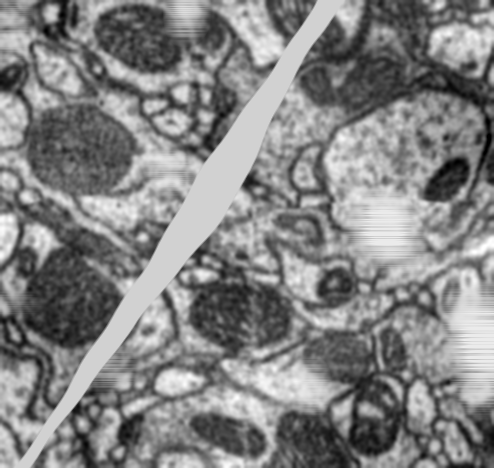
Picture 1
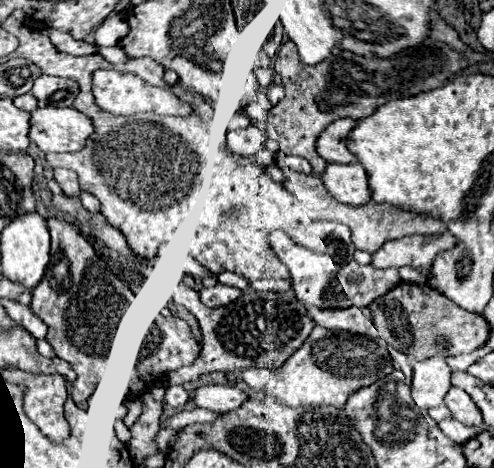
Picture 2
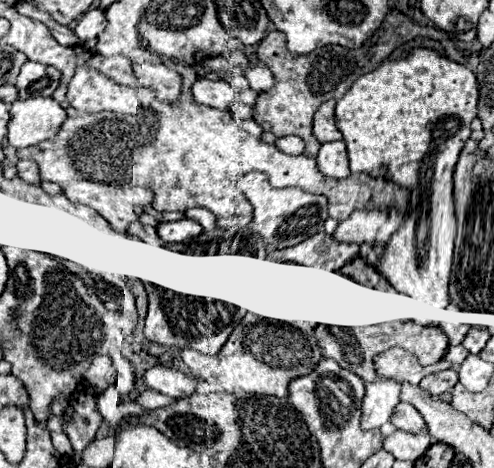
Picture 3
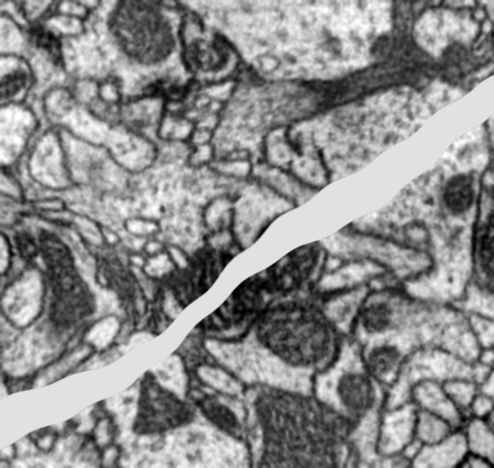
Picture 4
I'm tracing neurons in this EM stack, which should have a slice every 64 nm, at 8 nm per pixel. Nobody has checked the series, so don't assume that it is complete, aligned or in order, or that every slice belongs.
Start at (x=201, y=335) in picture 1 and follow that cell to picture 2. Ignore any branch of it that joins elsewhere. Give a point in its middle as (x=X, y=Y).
(x=257, y=332)

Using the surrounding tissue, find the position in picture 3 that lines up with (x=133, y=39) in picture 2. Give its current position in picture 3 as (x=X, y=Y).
(x=109, y=36)

